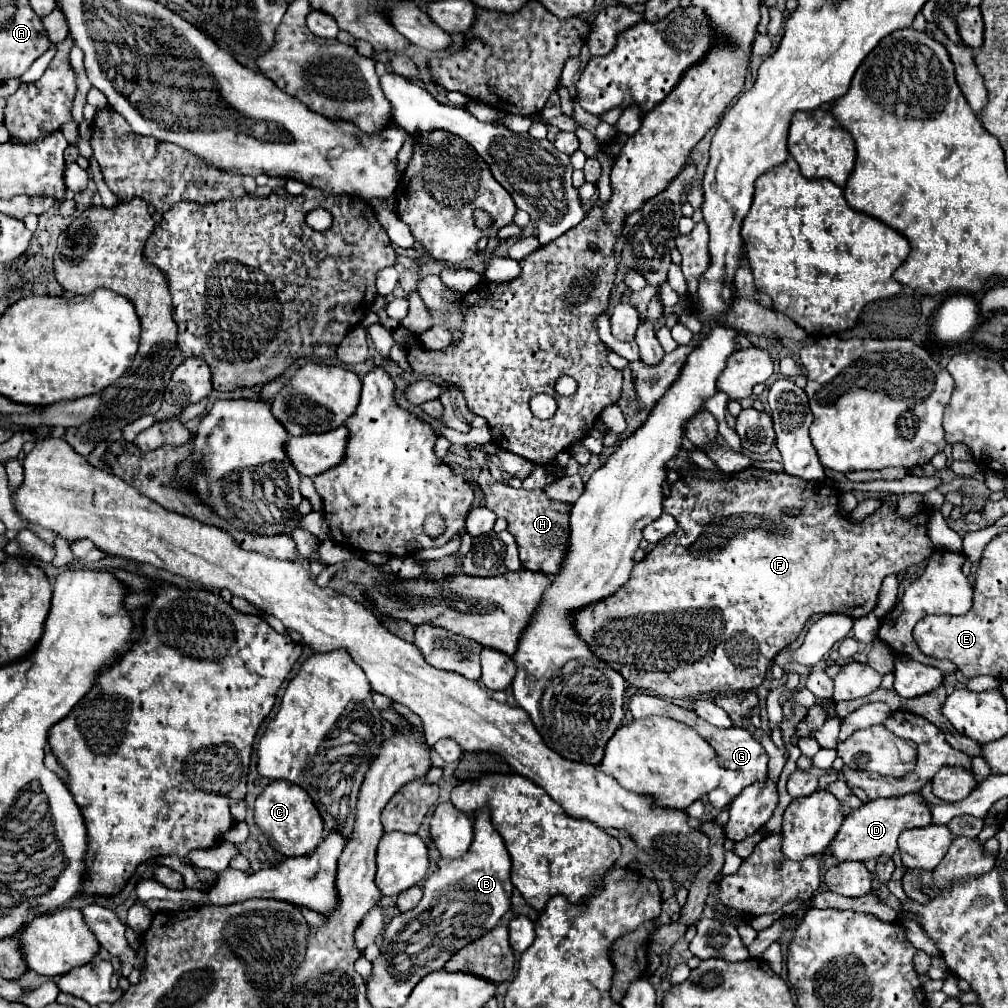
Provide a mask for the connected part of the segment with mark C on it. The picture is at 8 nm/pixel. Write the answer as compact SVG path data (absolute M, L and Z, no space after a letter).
M271 782L255 800L253 806L255 826L265 834L269 846L287 858L299 858L311 854L319 842L323 842L323 820L315 804L311 802L305 790L299 786L291 786L289 782Z

